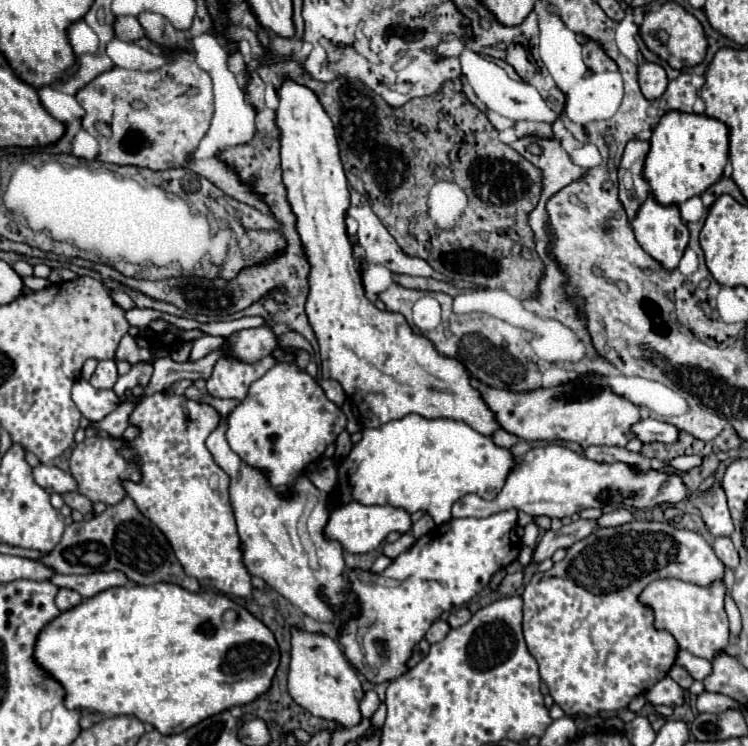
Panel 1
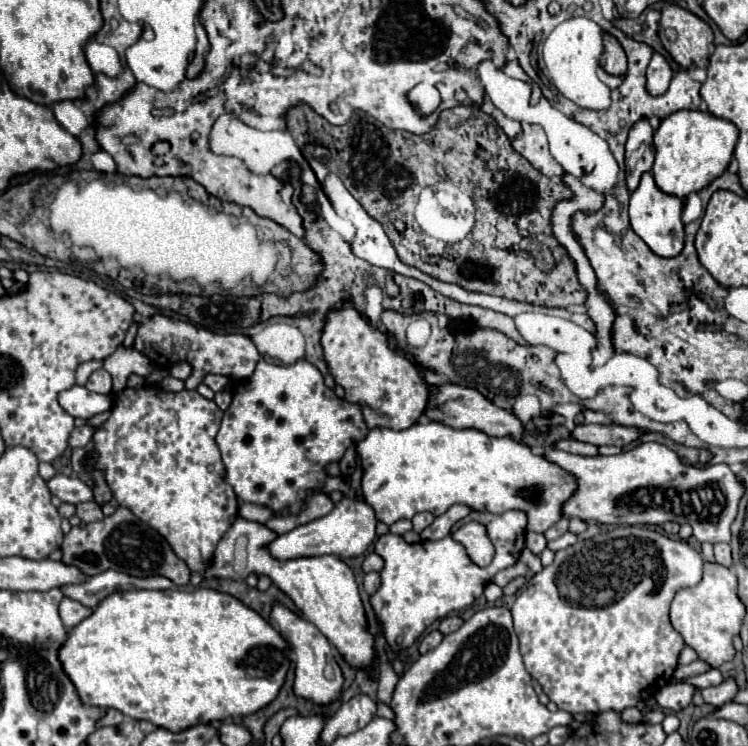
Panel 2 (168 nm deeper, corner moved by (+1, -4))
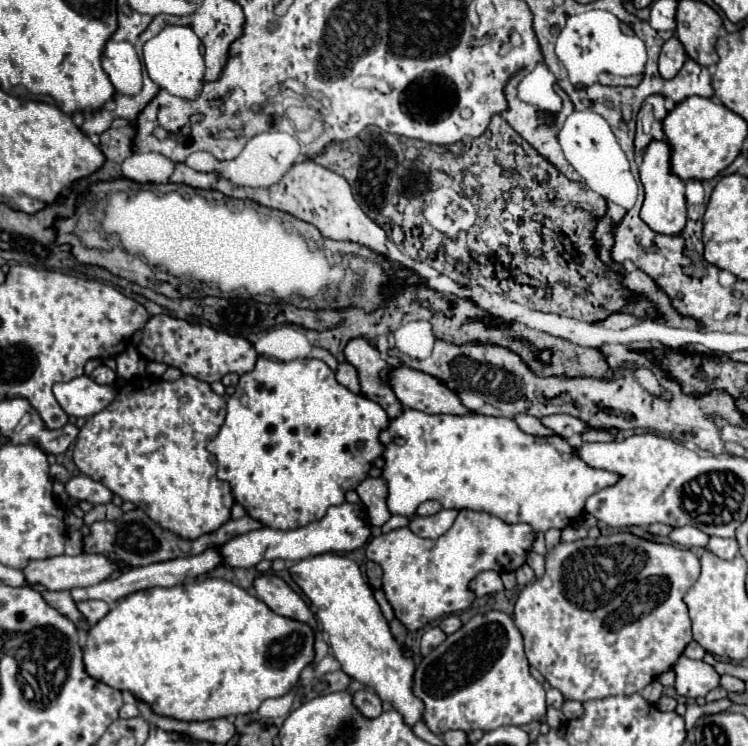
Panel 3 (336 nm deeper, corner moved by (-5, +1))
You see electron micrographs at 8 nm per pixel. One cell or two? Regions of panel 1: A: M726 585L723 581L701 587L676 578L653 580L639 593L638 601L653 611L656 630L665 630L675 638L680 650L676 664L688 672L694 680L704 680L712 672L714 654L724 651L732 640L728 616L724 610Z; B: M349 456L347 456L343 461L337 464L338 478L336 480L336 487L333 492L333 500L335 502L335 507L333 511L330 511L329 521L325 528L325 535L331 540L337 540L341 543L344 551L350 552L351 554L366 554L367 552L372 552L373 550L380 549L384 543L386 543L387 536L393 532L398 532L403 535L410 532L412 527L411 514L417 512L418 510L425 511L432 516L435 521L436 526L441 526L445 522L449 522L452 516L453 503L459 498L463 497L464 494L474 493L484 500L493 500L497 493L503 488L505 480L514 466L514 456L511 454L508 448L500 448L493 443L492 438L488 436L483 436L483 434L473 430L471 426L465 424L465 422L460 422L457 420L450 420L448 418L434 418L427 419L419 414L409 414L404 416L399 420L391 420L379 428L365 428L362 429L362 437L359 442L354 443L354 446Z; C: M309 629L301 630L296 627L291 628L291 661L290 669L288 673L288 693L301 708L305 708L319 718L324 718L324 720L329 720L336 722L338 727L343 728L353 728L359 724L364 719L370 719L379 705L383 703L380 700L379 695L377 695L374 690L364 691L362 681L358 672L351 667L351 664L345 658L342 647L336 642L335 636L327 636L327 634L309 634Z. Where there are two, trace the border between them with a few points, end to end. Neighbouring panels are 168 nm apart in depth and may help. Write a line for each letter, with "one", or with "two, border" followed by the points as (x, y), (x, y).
A: two, border (680, 649), (686, 649), (694, 655), (709, 660)
B: two, border (335, 506), (353, 500), (367, 505), (390, 504), (396, 507), (403, 507), (411, 513)
C: two, border (364, 691), (359, 701), (359, 713), (363, 719)

